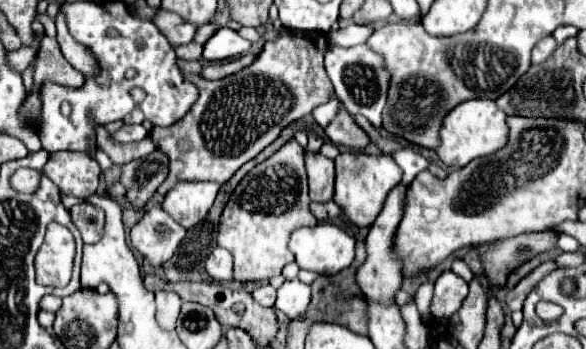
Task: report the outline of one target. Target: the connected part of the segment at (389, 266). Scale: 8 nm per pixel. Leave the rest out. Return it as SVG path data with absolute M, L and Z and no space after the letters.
M402 184L394 186L386 196L386 204L382 204L382 214L378 214L378 220L372 224L372 228L368 232L368 238L366 238L368 262L358 268L358 276L356 276L358 286L362 286L366 298L378 300L380 304L394 304L396 292L402 286L402 276L400 276L398 266L396 266L394 234L396 234L396 226L400 224L400 220L404 216L404 204L406 204L406 188Z

